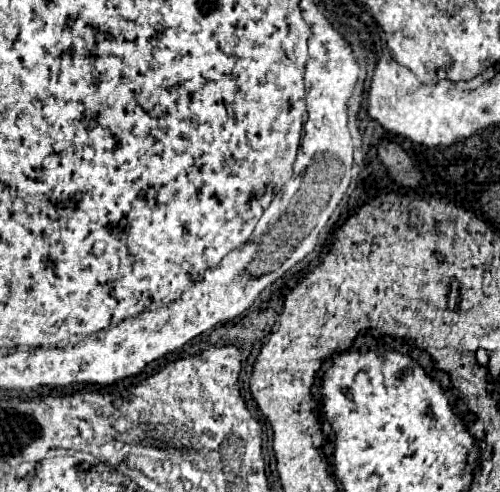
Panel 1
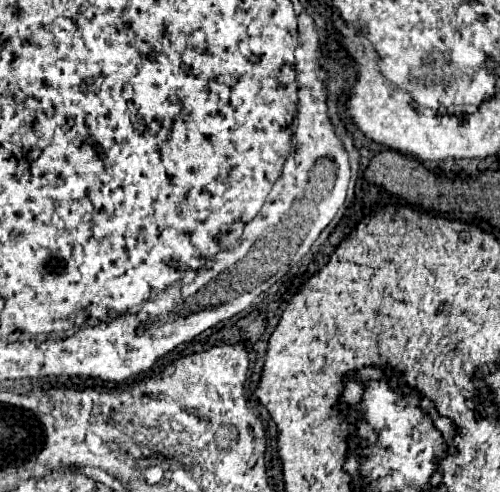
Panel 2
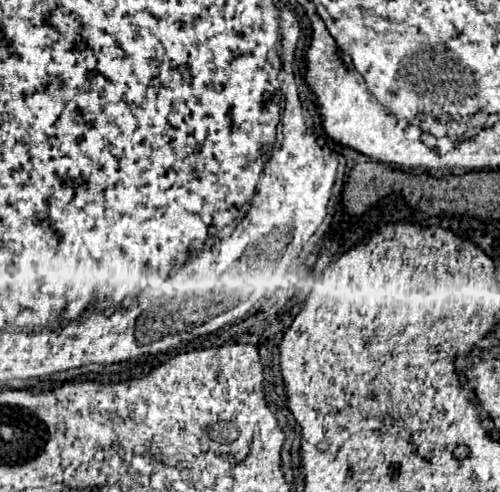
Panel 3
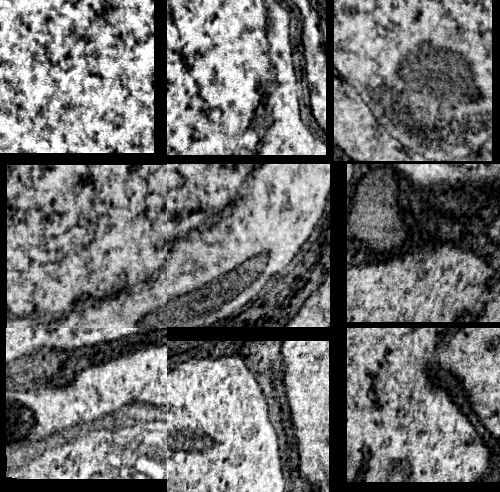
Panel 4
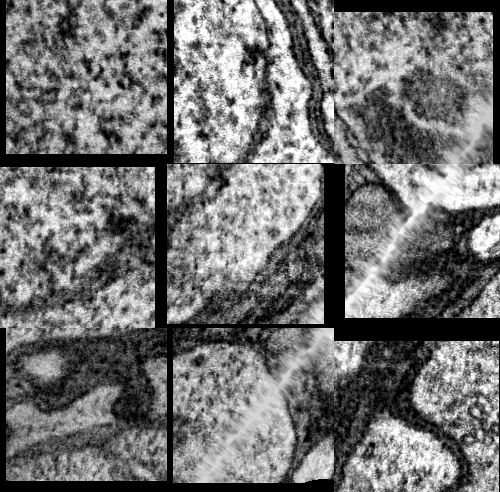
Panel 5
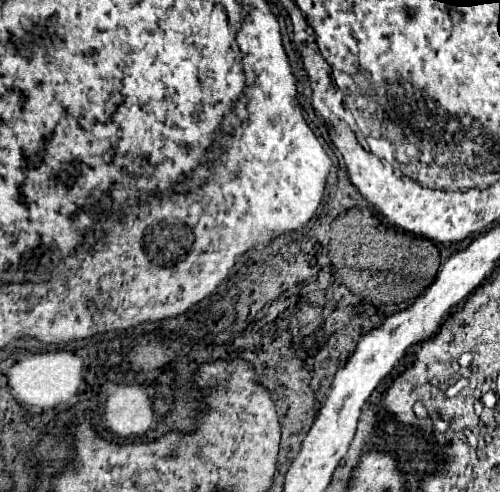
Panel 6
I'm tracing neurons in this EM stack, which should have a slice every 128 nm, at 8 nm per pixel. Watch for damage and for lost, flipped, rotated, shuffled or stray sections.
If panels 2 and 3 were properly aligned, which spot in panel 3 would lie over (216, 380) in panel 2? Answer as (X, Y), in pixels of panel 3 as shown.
(223, 380)

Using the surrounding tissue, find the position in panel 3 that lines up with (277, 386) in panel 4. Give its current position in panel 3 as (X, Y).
(289, 374)

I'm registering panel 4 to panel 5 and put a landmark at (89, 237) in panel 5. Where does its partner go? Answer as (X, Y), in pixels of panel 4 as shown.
(110, 230)

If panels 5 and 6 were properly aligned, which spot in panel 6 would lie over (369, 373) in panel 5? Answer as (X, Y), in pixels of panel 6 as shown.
(367, 365)

